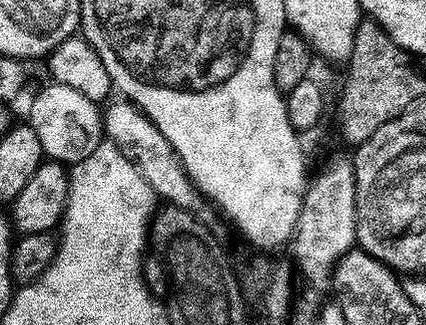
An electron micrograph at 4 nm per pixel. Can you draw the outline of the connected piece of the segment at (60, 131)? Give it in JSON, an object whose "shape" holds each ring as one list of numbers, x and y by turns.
{"shape":[[48,83,32,100,28,123,38,135,47,159,56,160,65,166,77,164,92,156,104,140,104,122,97,101,86,98,70,86]]}

